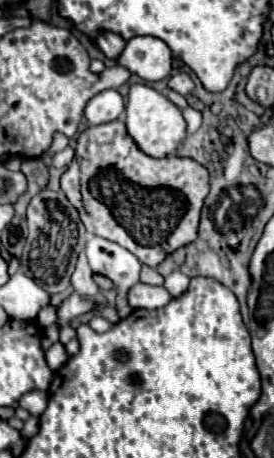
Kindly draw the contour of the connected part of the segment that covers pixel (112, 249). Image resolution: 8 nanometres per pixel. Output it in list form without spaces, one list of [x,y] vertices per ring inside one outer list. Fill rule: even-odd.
[[[94,237],[86,245],[86,257],[94,273],[102,273],[118,287],[118,313],[120,317],[130,313],[126,307],[126,291],[140,281],[140,261],[128,249],[104,237]]]

